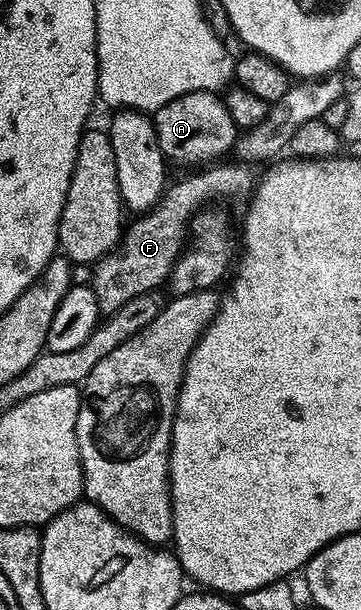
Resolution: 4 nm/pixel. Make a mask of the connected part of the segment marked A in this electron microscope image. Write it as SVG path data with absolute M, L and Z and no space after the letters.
M212 90L187 92L159 108L152 115L153 127L159 136L159 148L170 163L178 162L185 168L201 168L216 163L234 149L239 137L237 125L227 112L224 97Z

